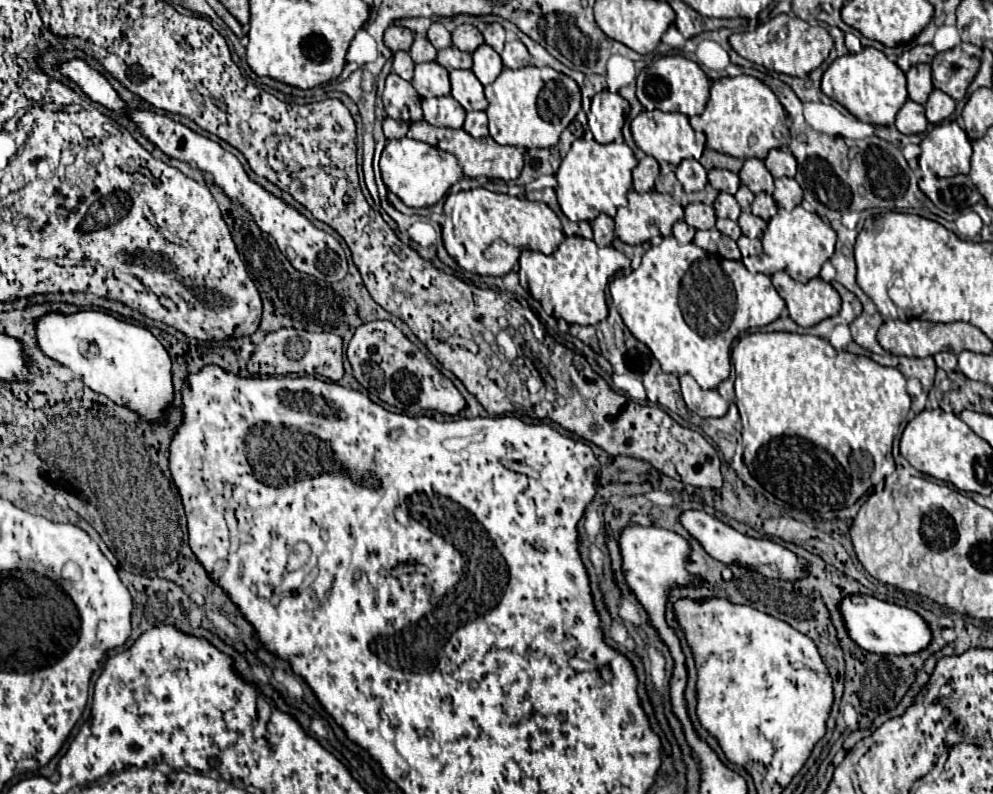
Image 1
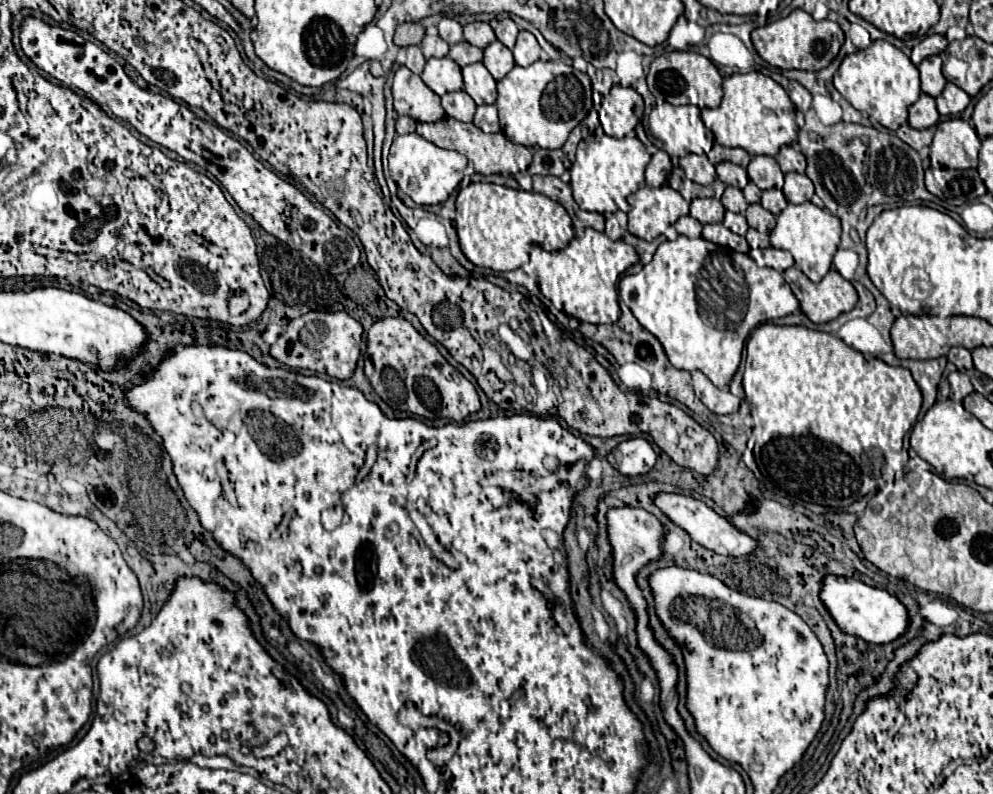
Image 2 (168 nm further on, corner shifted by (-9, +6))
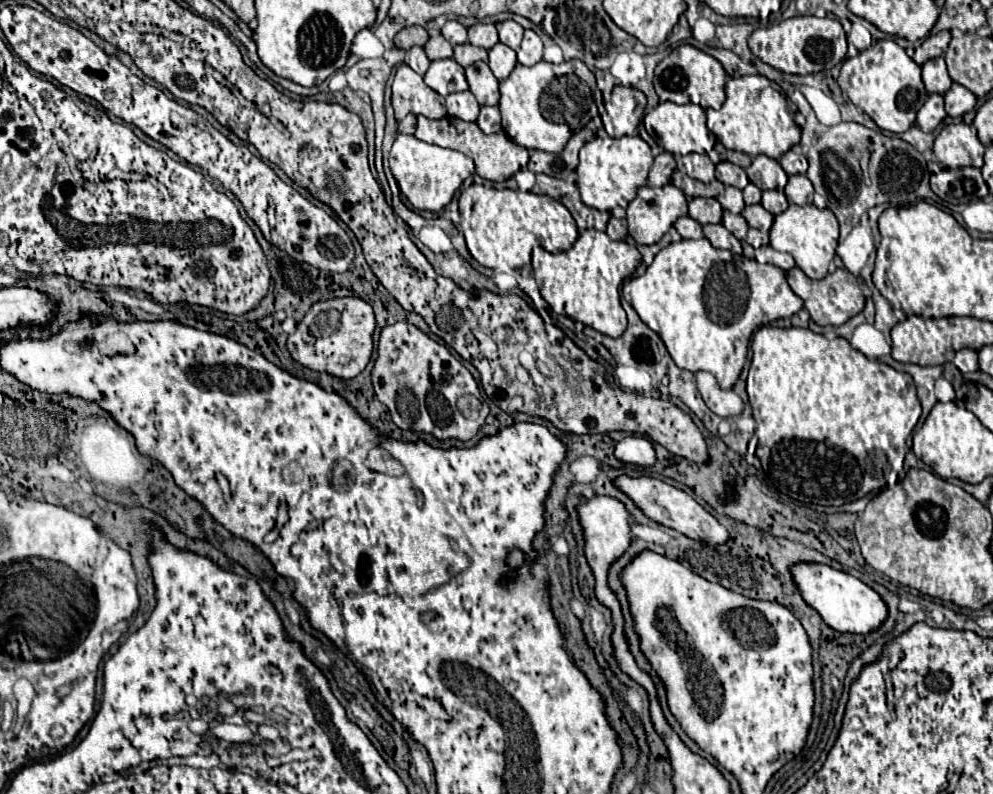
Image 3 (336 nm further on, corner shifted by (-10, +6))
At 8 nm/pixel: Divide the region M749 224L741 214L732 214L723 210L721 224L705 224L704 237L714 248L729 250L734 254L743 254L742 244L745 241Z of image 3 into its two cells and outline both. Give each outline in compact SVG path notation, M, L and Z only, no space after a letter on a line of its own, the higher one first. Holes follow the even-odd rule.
M723 210L722 225L728 229L738 240L745 241L749 224L741 214L732 214L728 210Z
M722 223L705 224L703 233L714 248L729 250L734 254L743 254L743 241L738 240L731 232L728 232L728 229Z

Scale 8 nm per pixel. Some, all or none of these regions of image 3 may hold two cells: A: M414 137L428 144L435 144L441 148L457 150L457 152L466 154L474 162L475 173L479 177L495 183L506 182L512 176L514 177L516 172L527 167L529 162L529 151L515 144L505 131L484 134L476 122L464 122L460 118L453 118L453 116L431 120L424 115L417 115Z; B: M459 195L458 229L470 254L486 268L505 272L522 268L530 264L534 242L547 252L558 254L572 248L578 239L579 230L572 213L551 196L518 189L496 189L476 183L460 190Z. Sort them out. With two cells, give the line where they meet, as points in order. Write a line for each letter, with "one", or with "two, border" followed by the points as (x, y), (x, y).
A: one
B: one

